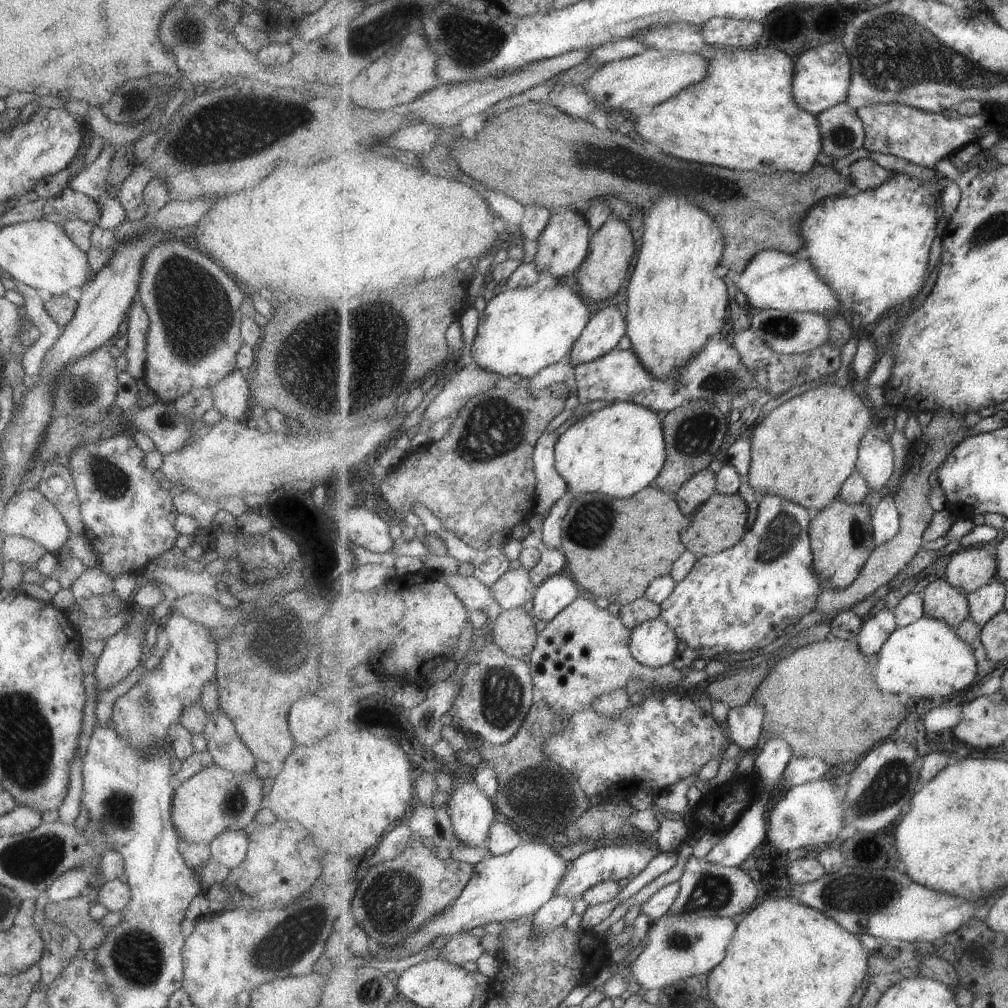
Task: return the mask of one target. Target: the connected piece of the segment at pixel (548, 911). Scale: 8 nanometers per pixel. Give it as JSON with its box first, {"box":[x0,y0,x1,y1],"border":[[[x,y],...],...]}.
{"box":[533,896,575,932],"border":[[[555,896],[549,900],[534,916],[533,924],[539,932],[551,932],[569,920],[575,900],[567,896]]]}

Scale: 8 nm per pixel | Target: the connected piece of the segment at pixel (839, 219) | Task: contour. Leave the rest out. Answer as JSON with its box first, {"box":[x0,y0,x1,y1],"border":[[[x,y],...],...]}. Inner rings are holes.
{"box":[797,173,941,324],"border":[[[897,173],[895,178],[891,178],[891,180],[887,180],[883,186],[879,186],[876,189],[869,189],[864,191],[859,191],[857,194],[853,196],[838,196],[833,198],[826,198],[825,200],[821,199],[821,202],[817,203],[817,206],[814,206],[805,218],[805,222],[803,222],[803,226],[801,229],[801,234],[803,234],[804,245],[797,254],[797,258],[806,258],[813,264],[813,268],[815,268],[815,272],[835,290],[835,292],[839,292],[839,298],[841,298],[841,304],[845,306],[845,310],[849,313],[854,311],[857,312],[863,320],[863,324],[873,324],[875,320],[879,320],[879,318],[887,317],[891,313],[895,313],[895,308],[897,311],[899,310],[901,304],[907,298],[911,298],[913,300],[918,292],[923,288],[923,284],[927,282],[927,276],[931,273],[929,272],[929,252],[931,252],[931,246],[933,246],[933,242],[935,242],[935,237],[937,237],[937,222],[939,222],[939,218],[941,216],[940,210],[940,194],[938,192],[933,194],[927,186],[921,185],[921,180],[917,180],[917,178],[913,178],[913,176],[909,176],[909,174]]]}

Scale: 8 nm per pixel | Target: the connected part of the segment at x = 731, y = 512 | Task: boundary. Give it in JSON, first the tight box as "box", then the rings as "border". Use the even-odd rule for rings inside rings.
{"box":[682,493,749,557],"border":[[[739,493],[718,494],[711,496],[710,500],[693,516],[690,528],[682,534],[683,543],[688,550],[703,557],[718,554],[738,544],[746,534],[747,522],[749,522],[749,504]]]}

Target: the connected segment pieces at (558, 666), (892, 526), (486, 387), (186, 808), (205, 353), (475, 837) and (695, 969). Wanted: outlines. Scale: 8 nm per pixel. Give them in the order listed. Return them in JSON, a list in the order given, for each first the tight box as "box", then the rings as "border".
[{"box":[530,600,685,720],"border":[[[575,600],[565,611],[562,611],[553,621],[539,633],[535,650],[531,652],[530,668],[534,683],[541,692],[537,692],[537,702],[545,700],[553,710],[557,710],[563,719],[569,720],[573,714],[593,707],[593,700],[605,692],[613,692],[625,688],[633,678],[641,685],[674,692],[685,674],[677,670],[673,664],[660,668],[649,667],[639,663],[630,650],[632,630],[627,628],[620,616],[614,616],[607,610],[597,608],[593,600]]]},{"box":[873,493,900,547],"border":[[[885,493],[874,508],[873,529],[875,530],[874,542],[876,547],[890,542],[899,535],[900,511],[895,497]]]},{"box":[423,365,502,425],"border":[[[474,365],[461,369],[446,382],[444,389],[432,402],[423,407],[425,410],[423,418],[433,425],[459,412],[475,396],[495,388],[494,384],[498,376],[502,377],[497,372],[489,372],[485,368]]]},{"box":[171,765,263,842],"border":[[[212,765],[181,782],[171,800],[171,823],[178,838],[187,842],[209,842],[225,830],[244,830],[261,809],[263,780],[253,770],[235,773]]]},{"box":[136,237,246,403],"border":[[[166,237],[145,252],[137,292],[136,298],[143,304],[148,317],[144,380],[158,400],[173,403],[189,390],[214,386],[225,374],[235,370],[235,356],[244,344],[239,336],[242,316],[239,306],[246,298],[239,284],[229,278],[215,260],[201,254],[197,248],[185,246],[182,240]]]},{"box":[448,779,495,847],"border":[[[473,779],[458,787],[448,798],[455,834],[467,844],[467,847],[484,847],[491,826],[495,823],[495,801],[489,797]]]},{"box":[630,913,738,993],"border":[[[665,913],[652,924],[643,951],[630,964],[636,991],[643,993],[652,989],[662,990],[693,976],[708,975],[726,960],[727,950],[737,928],[738,924],[732,918],[713,916],[689,922],[683,920],[683,916],[669,916]]]}]

